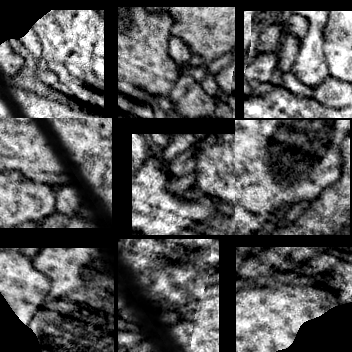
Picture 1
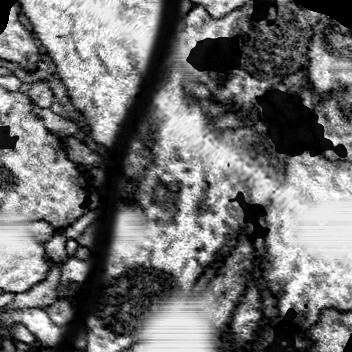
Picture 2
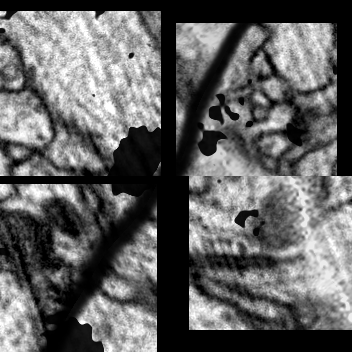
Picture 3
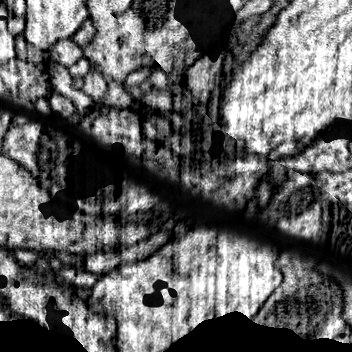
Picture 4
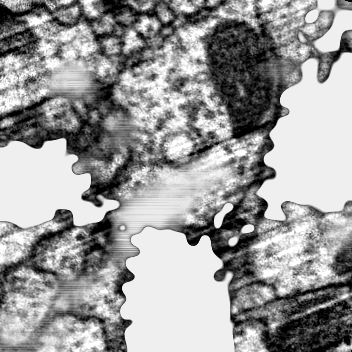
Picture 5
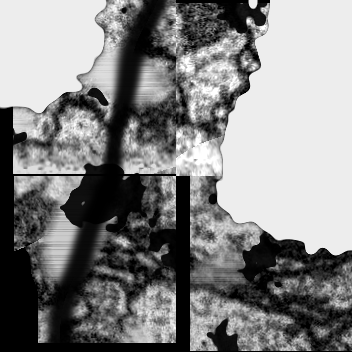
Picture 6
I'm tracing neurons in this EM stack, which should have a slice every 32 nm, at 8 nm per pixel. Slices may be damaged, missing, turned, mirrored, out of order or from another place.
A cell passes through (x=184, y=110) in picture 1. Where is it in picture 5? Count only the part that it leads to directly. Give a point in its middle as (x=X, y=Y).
(x=111, y=45)

